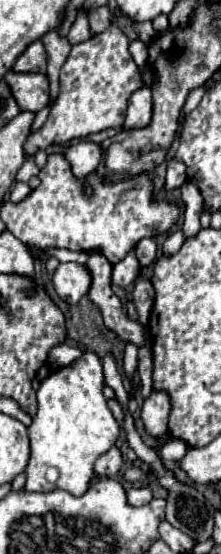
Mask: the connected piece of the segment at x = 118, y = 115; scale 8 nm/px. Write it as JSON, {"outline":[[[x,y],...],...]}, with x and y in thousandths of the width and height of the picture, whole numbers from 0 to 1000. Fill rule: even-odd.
{"outline":[[[507,43],[407,72],[326,83],[317,101],[271,126],[271,166],[226,195],[217,217],[181,235],[145,238],[109,260],[127,282],[154,282],[172,271],[208,271],[226,260],[290,260],[326,249],[543,231],[561,224],[588,170],[652,155],[624,119],[579,94],[579,79],[588,72],[552,54]]]}

